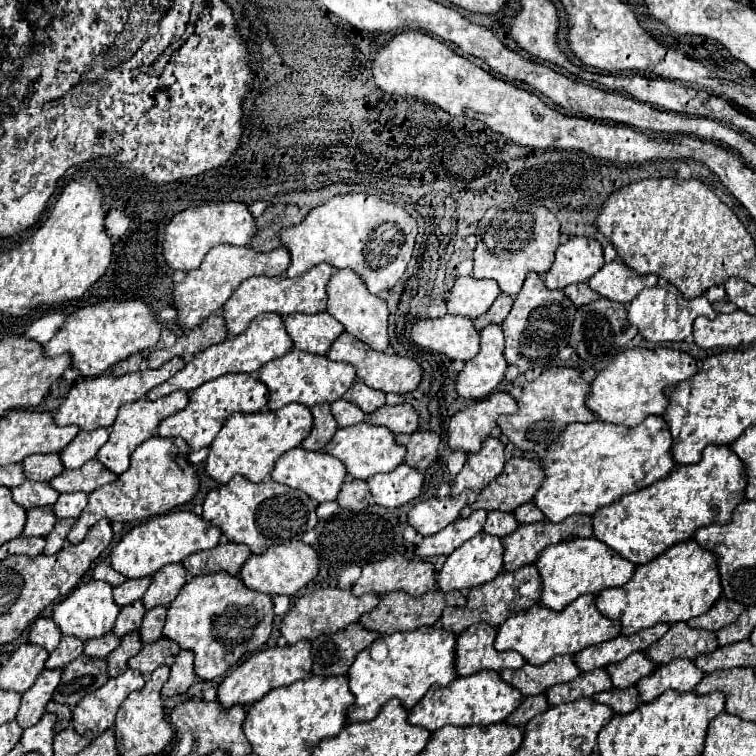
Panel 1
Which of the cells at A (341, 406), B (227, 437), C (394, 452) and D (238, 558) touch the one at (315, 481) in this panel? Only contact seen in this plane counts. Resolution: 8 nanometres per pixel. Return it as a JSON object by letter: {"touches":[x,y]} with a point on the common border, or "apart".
{"A":"apart","B":{"touches":[280,456]},"C":{"touches":[340,460]},"D":"apart"}

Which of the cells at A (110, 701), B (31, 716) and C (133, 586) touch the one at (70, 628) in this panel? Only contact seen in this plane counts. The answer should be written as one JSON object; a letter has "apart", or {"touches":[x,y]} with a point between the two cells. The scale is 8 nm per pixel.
{"A":"apart","B":"apart","C":{"touches":[114,599]}}

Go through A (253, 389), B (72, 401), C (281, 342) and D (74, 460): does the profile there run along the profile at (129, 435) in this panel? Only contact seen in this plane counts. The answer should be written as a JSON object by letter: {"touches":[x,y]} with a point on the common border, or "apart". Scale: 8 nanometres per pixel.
{"A":{"touches":[174,413]},"B":{"touches":[121,406]},"C":{"touches":[167,394]},"D":{"touches":[104,443]}}

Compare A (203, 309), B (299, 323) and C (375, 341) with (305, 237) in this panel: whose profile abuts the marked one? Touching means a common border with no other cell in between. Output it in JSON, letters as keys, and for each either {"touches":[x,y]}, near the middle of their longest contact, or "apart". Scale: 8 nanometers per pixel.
{"A":{"touches":[290,258]},"B":"apart","C":{"touches":[360,278]}}

